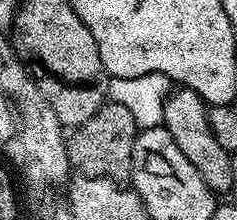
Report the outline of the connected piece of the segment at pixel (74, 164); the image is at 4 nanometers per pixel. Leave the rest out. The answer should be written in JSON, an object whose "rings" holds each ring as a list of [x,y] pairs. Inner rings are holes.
{"rings":[[[106,101],[82,126],[75,128],[67,136],[68,165],[76,175],[95,179],[128,181],[132,178],[132,154],[138,128],[134,113],[122,105]]]}

